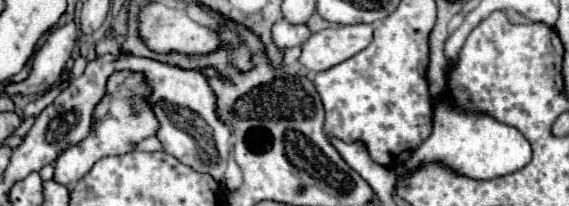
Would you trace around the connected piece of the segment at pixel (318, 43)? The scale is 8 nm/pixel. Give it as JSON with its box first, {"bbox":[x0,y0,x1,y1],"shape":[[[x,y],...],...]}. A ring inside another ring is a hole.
{"bbox":[298,25,372,71],"shape":[[[372,25],[322,29],[302,45],[302,55],[298,61],[310,71],[324,71],[368,47],[368,43],[372,41],[372,33]]]}

